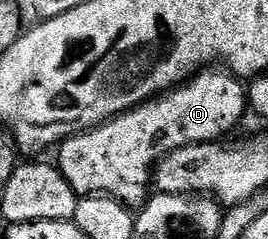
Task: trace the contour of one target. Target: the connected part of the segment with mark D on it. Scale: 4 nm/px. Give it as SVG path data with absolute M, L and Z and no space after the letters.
M208 67L195 74L186 83L180 84L178 87L152 99L143 102L143 104L137 106L135 109L128 109L119 117L115 117L112 121L106 121L104 125L98 125L95 129L90 129L88 133L76 133L75 136L67 138L58 146L57 152L59 152L59 158L57 158L57 164L61 172L65 175L65 179L69 179L69 187L73 187L73 191L80 195L106 195L109 197L115 197L117 200L123 202L128 207L139 207L148 200L149 192L147 193L147 184L150 186L153 181L153 170L168 153L177 151L181 147L186 145L205 145L208 143L218 142L226 133L231 133L239 125L239 120L243 116L248 116L249 106L247 104L247 89L244 82L240 78L236 77L234 73L228 71L223 67Z

